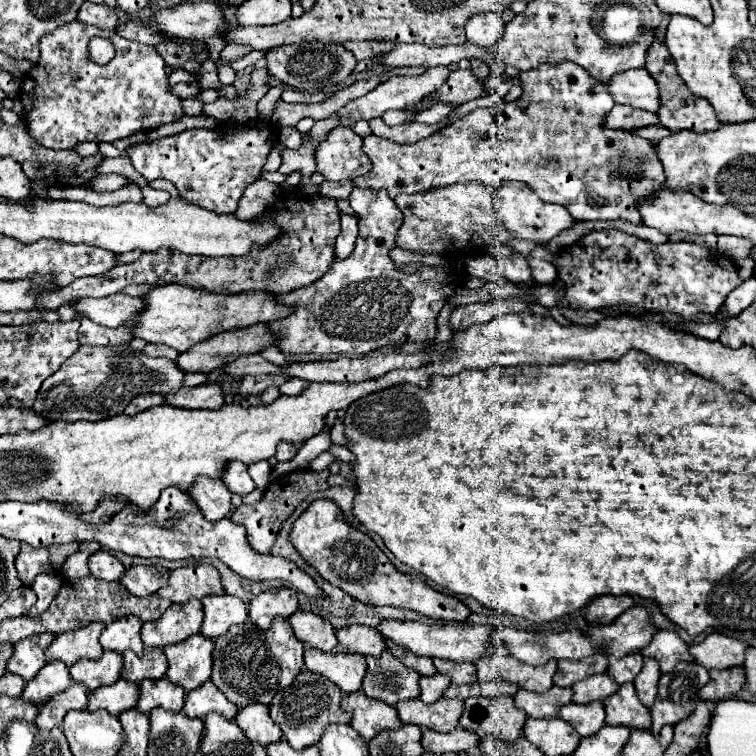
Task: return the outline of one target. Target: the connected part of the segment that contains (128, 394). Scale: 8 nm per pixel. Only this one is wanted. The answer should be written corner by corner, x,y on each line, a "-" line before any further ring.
81,346
63,366
51,374
39,388
33,404
35,412
47,420
103,420
117,416
137,394
161,392
173,394
181,388
183,372
169,358
151,358
129,348
93,348

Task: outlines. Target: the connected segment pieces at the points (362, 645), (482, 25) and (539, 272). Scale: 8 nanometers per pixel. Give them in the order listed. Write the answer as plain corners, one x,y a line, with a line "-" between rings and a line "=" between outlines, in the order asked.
347,626
337,630
337,648
335,652
359,652
363,656
373,656
379,658
381,652
385,650
385,638
379,630
371,626
=
485,12
485,14
473,16
467,22
465,30
467,30
467,42
491,48
491,46
497,44
497,40
505,32
505,24
503,24
503,20
501,20
499,14
=
529,258
529,268
533,274
533,280
539,284
549,284
549,282
555,282
557,278
557,268
551,262

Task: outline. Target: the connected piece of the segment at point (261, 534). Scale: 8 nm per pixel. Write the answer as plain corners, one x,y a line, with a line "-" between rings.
309,468
305,470
295,470
291,474
285,474
285,476
279,476
275,482
271,482
267,486
267,490
263,492
263,498
257,502
257,504
241,504
239,508
235,508
235,512
231,514
231,520
235,524
241,524
245,526
247,530
247,540
249,544
253,546
253,550
257,550
259,554
269,554
271,546
273,546
273,540
281,528
281,522
313,492
319,492
319,490
327,490
327,476
329,476
329,470
323,470
323,472
313,472

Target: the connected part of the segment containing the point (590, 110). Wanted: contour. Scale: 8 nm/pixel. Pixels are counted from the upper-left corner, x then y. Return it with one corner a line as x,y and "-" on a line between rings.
563,62
563,64
539,64
539,68
531,68
527,72
521,72
519,74
519,80
521,80
521,88
523,88
523,94
521,98
517,98
515,102
505,102
501,104
501,108
491,108
491,110
475,110
459,120
455,120
453,124
445,126
443,132
435,132
427,138
421,138
413,144
397,144
393,140
387,140
387,138
379,138
375,134
369,134
363,142
363,152
369,156
373,168
359,176
355,180
355,186
359,188
385,188
389,192
391,198
399,196
399,194
417,194
417,192
429,192
433,188
445,188
449,184
467,184
467,182
479,182
479,184
485,184
485,186
493,186
493,188
499,188
503,180
519,180
519,182
525,182
533,188
533,192
537,192
537,196
545,202
553,202
553,204
561,204
569,210
569,214
581,222
581,220
629,220
633,224
641,224
641,216
635,208
635,202
643,196
651,196
655,192
661,190
663,186
663,180
665,180
665,174
663,174
663,168
655,156
655,148
649,140
645,138
639,138
639,136
633,136
631,132
619,132
619,130
605,130
601,126
601,116
605,112
609,112
613,108
613,100
611,100
611,92
607,92
607,86
599,80
595,80
593,76
587,74
585,68
579,68
579,64
575,62

